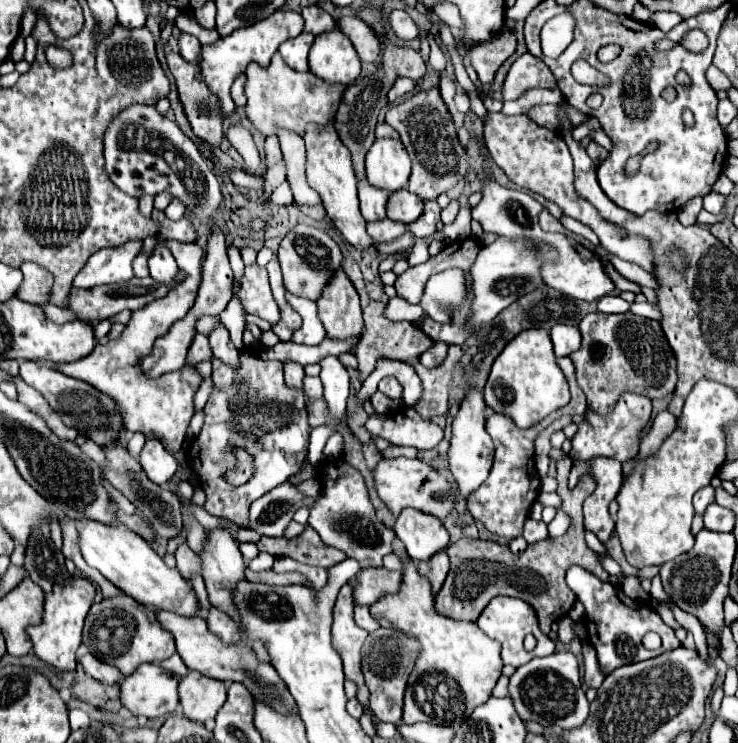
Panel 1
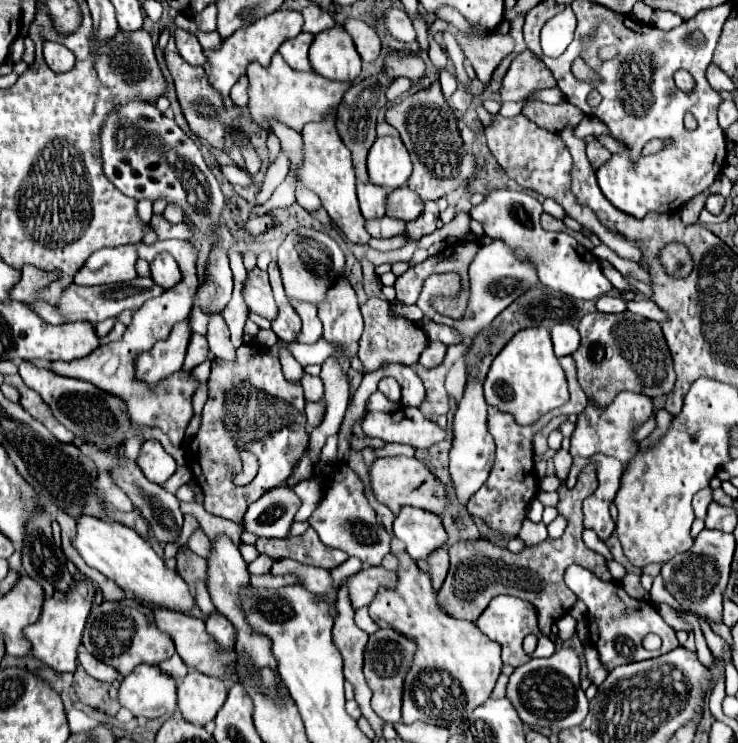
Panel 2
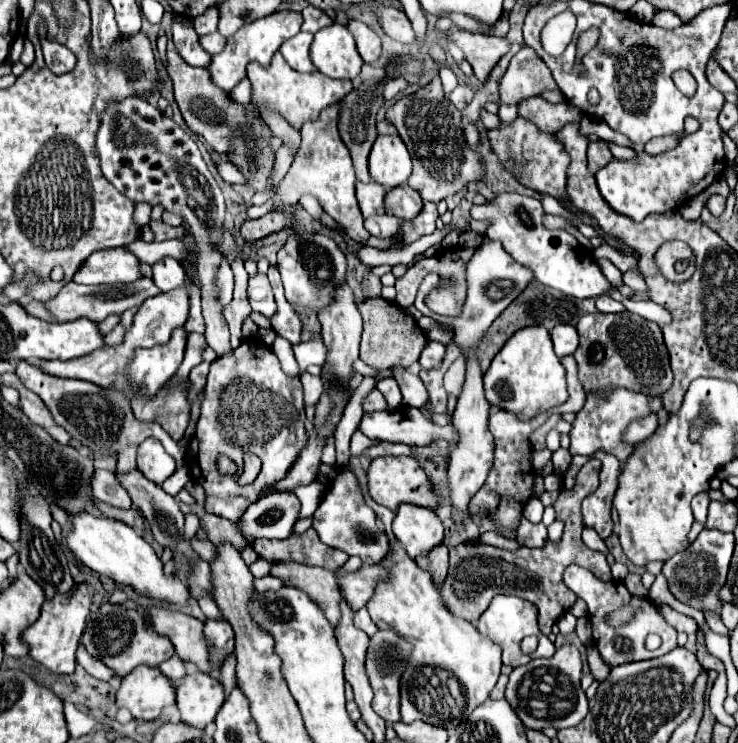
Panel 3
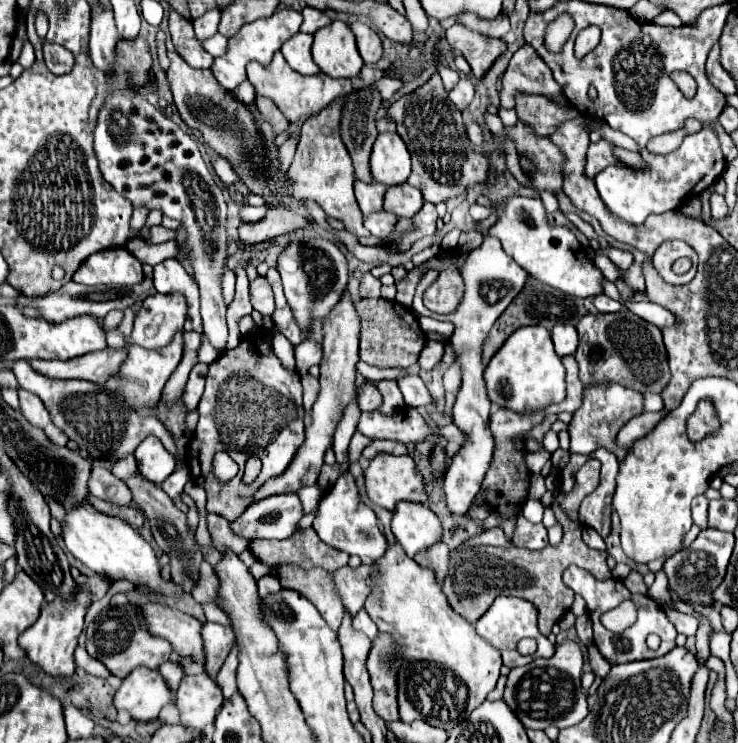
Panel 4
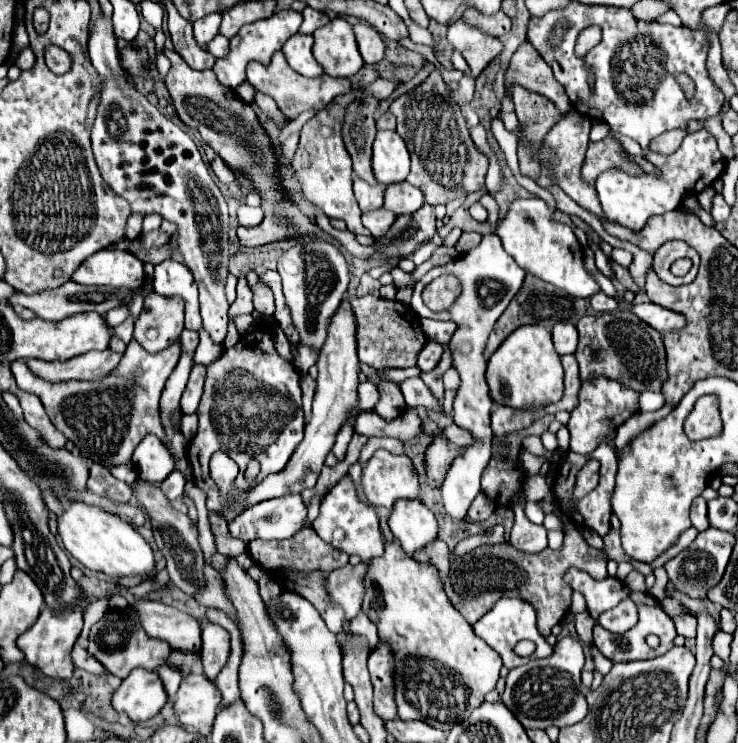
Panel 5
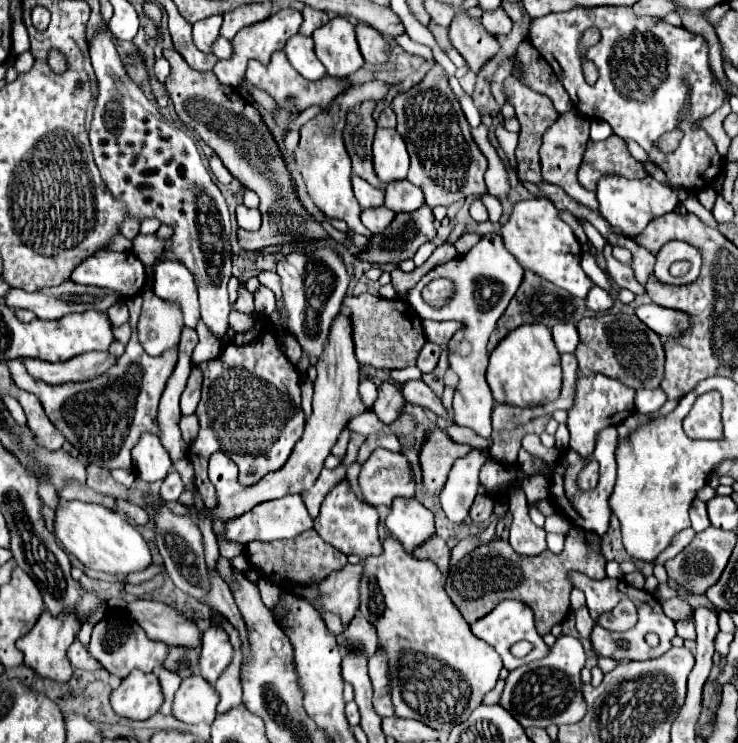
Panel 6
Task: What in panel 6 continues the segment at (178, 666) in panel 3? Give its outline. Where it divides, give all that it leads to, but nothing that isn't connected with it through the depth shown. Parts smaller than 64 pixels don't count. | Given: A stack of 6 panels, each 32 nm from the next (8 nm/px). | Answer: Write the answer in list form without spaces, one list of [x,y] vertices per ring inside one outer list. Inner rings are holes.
[[[160,668],[160,684],[162,684],[162,692],[164,692],[164,704],[160,708],[162,714],[168,714],[170,712],[170,706],[172,706],[172,700],[174,700],[174,692],[178,690],[180,686],[180,676],[176,676],[176,672],[168,672],[166,668]]]

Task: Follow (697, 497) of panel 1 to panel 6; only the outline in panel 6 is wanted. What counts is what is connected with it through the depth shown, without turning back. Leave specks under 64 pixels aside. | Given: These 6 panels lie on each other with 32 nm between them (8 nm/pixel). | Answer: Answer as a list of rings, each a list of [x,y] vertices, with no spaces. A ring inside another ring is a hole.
[[[696,498],[692,502],[690,520],[692,520],[692,528],[696,532],[702,532],[702,530],[706,530],[710,526],[710,520],[708,520],[708,514],[706,514],[706,502],[702,502],[700,498]]]

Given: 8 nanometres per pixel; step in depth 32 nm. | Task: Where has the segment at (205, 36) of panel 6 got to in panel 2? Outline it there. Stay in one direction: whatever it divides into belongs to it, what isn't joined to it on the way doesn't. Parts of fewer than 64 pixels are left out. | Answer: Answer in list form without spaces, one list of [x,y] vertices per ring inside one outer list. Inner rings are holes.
[[[208,4],[208,8],[204,8],[204,12],[198,12],[194,16],[196,24],[200,30],[204,32],[210,32],[210,30],[216,30],[216,6],[214,4]]]

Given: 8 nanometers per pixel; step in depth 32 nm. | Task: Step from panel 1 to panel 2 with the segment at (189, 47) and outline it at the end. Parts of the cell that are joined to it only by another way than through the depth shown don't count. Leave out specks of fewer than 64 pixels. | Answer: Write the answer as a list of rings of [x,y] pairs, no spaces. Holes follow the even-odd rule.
[[[176,28],[174,38],[176,38],[178,52],[180,52],[180,56],[186,62],[190,62],[194,66],[202,66],[206,62],[206,56],[202,52],[202,46],[200,46],[200,42],[198,42],[198,38],[194,34],[190,34],[190,32],[182,30],[182,28]]]

